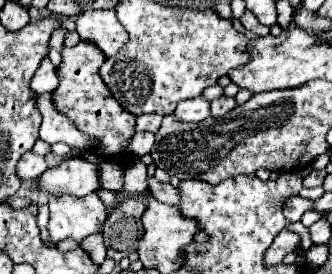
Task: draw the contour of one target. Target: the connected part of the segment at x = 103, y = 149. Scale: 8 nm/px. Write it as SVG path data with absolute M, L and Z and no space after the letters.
M79 42L73 48L63 48L61 54L63 54L63 62L57 70L61 82L59 88L53 92L55 106L61 110L61 114L71 118L81 132L91 134L99 140L97 152L103 158L123 164L135 162L133 156L129 156L129 152L125 150L129 136L133 136L135 132L135 116L123 110L121 104L117 104L117 100L111 96L111 92L105 88L105 82L99 76L99 68L105 62L105 54L99 52L99 48L93 48L91 44L83 44L83 42Z

